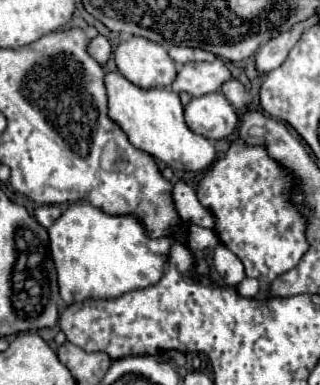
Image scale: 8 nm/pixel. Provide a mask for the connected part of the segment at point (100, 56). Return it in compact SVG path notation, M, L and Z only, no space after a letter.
M102 35L94 37L94 39L88 43L88 53L90 53L100 65L104 65L104 63L110 59L110 53L112 53L108 39L102 37Z

